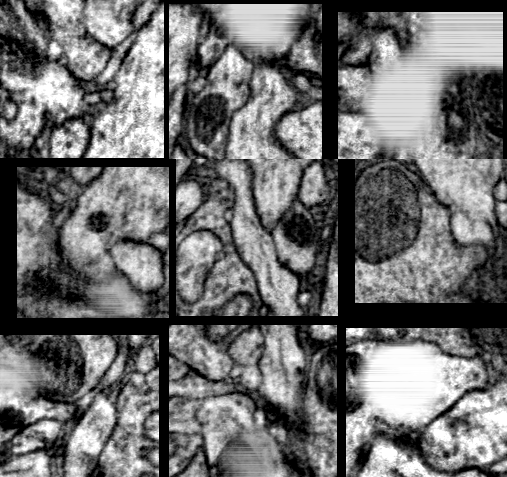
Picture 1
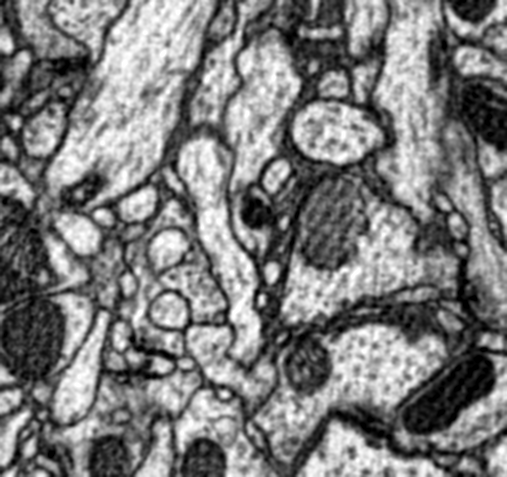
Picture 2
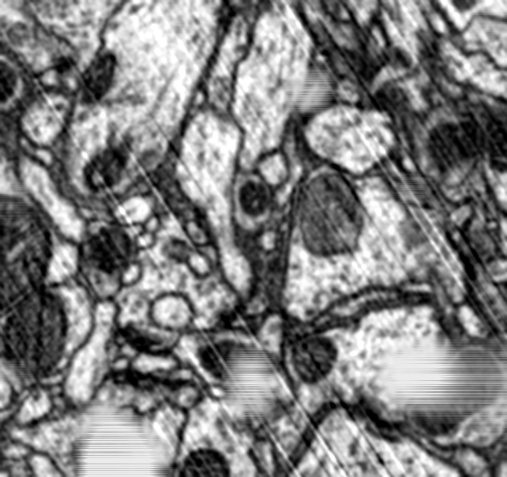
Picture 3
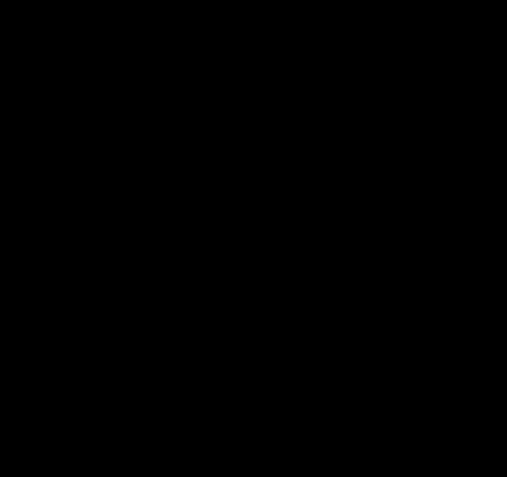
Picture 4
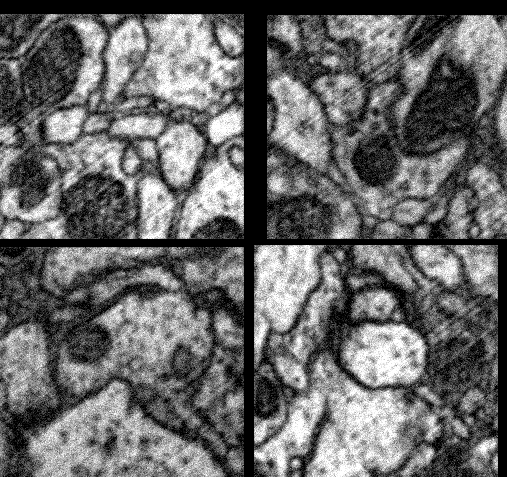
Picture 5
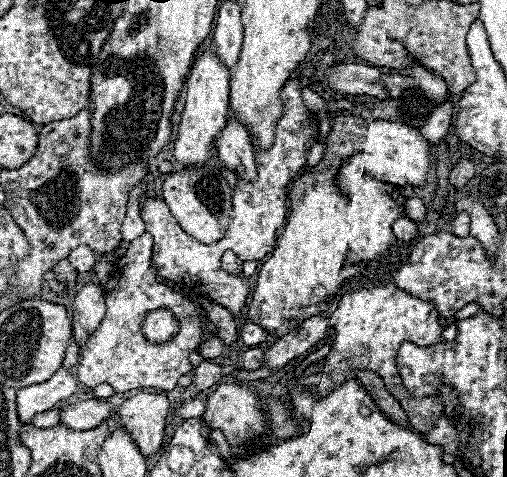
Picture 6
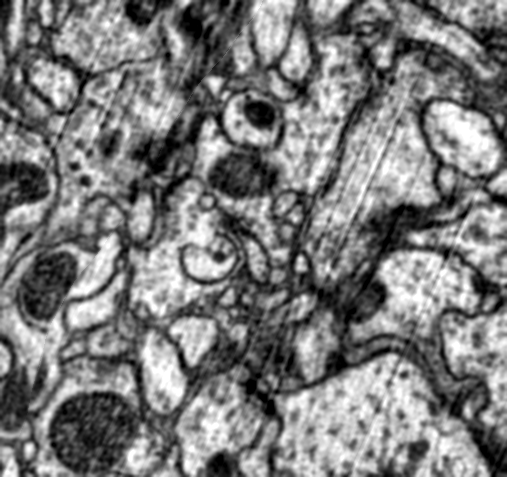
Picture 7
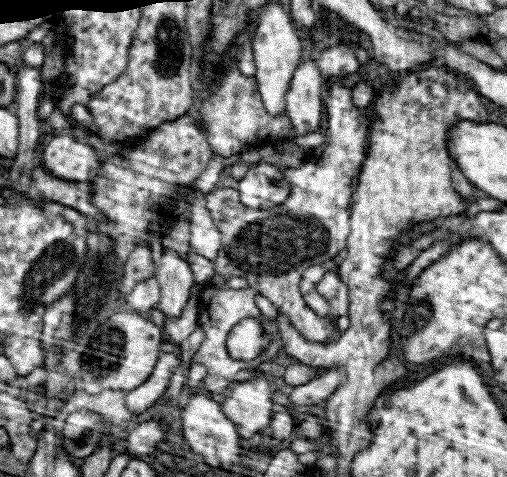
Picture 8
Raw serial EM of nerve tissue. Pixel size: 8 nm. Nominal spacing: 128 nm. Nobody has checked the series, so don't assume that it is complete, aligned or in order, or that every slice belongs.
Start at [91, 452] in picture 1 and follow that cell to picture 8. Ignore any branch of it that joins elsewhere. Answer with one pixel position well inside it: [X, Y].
[173, 274]

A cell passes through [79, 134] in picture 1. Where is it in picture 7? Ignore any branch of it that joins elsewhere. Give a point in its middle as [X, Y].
[56, 83]

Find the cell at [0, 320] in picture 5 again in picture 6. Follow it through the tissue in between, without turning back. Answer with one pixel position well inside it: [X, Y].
[207, 374]

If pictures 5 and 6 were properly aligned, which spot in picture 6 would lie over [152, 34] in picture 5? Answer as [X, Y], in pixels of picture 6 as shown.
[111, 316]

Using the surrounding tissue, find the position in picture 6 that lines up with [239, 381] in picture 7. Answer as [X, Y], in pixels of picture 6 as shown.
[201, 448]

